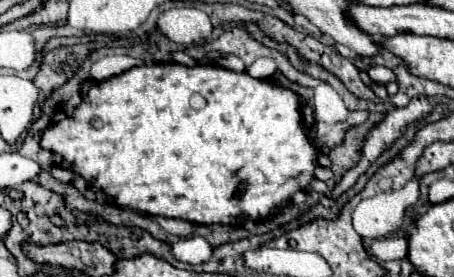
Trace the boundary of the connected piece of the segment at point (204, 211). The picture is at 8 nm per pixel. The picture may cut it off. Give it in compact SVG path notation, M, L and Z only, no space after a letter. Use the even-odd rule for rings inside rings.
M142 64L142 66L136 66L136 68L122 72L118 76L112 76L108 80L96 82L96 84L92 84L90 92L82 94L82 102L80 102L80 106L74 108L74 114L66 116L60 122L50 124L44 130L40 146L62 156L62 160L72 166L74 174L82 176L86 182L100 188L120 208L130 208L130 210L136 210L136 212L142 212L148 216L188 220L192 224L206 224L206 226L210 226L210 224L234 224L234 222L242 222L246 218L256 220L256 218L268 216L280 204L286 204L294 192L310 186L310 182L314 180L314 168L318 166L316 158L320 154L312 146L308 130L304 128L302 114L300 114L300 100L294 92L290 92L286 88L272 86L272 84L262 82L262 80L256 80L256 78L248 76L246 72L232 72L232 70L214 66L214 64L200 64L200 66L192 66L192 68L180 66L180 64L152 64L152 66ZM194 94L200 94L206 100L204 108L192 106Z

